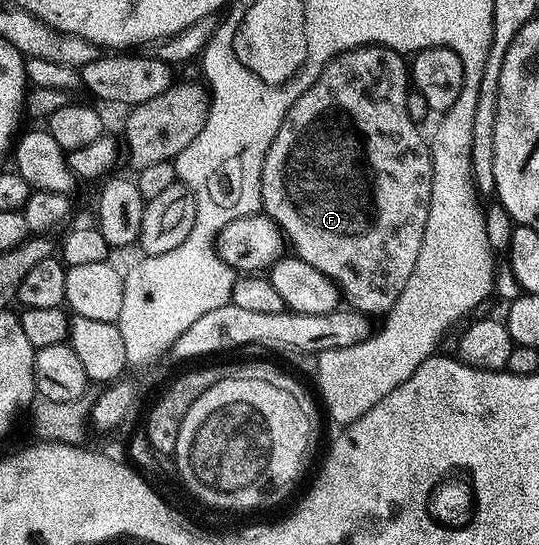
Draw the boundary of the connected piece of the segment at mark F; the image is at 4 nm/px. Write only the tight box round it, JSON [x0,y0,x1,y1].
[262,46,431,316]

